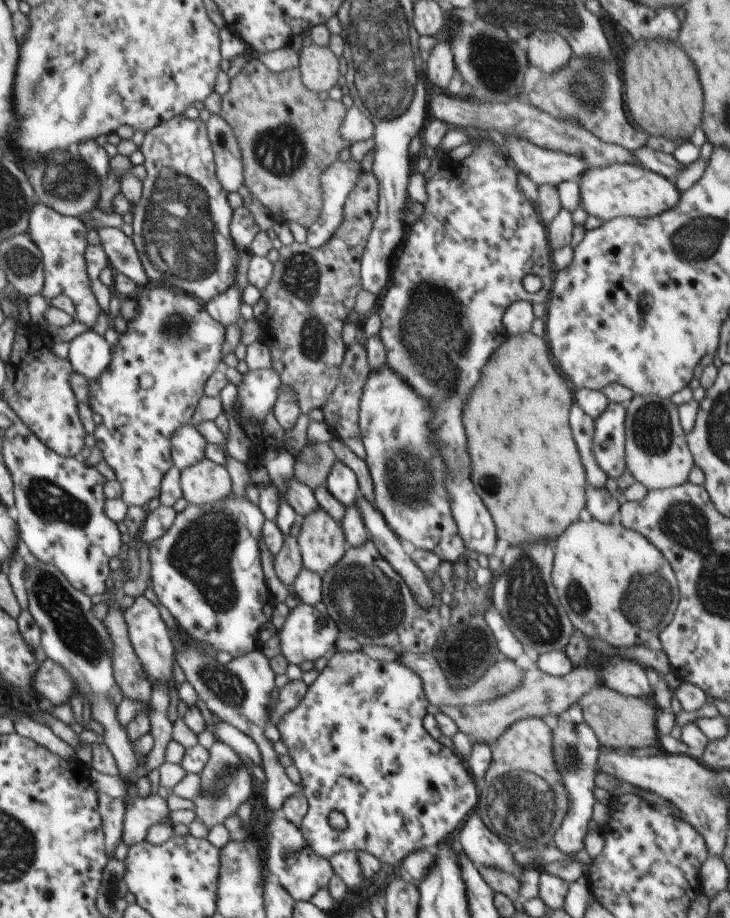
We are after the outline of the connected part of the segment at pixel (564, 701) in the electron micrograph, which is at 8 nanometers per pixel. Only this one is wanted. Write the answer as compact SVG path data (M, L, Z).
M596 664L573 666L572 670L564 676L553 676L542 672L536 666L531 666L524 671L524 678L522 678L520 686L516 686L514 690L492 700L492 702L484 702L477 706L446 705L439 708L444 715L455 722L459 731L466 734L472 743L486 742L486 744L492 745L510 724L522 720L522 718L537 717L542 720L551 720L554 716L565 715L572 704L575 704L598 684L602 684L602 680L600 680L600 666L596 666Z

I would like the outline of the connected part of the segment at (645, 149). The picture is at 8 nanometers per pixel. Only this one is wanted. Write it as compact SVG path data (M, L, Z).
M647 145L636 147L632 150L632 154L636 156L636 166L646 168L651 172L660 174L670 181L676 182L678 174L684 170L684 165L680 164L673 154L664 154L655 152Z

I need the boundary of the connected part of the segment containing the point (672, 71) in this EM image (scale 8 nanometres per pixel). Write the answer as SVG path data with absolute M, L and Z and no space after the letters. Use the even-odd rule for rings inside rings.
M636 42L636 46L626 52L624 62L626 106L642 131L647 136L690 141L692 132L701 126L703 94L696 68L684 50L674 44Z

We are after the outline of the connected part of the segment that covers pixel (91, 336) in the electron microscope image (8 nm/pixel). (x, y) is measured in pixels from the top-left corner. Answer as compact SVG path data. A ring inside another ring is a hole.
M95 331L76 336L69 343L68 360L77 374L87 380L100 378L102 372L108 371L112 352L105 338Z

